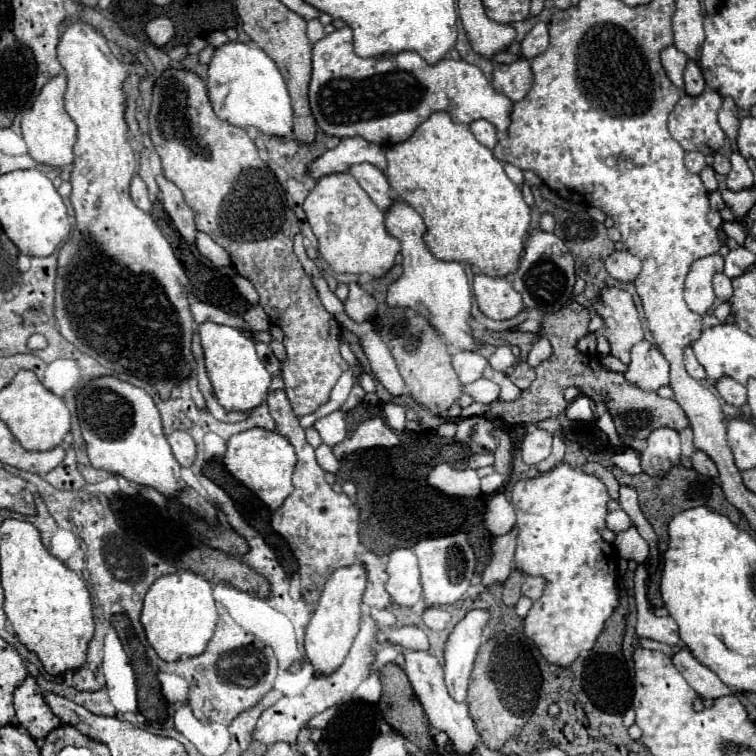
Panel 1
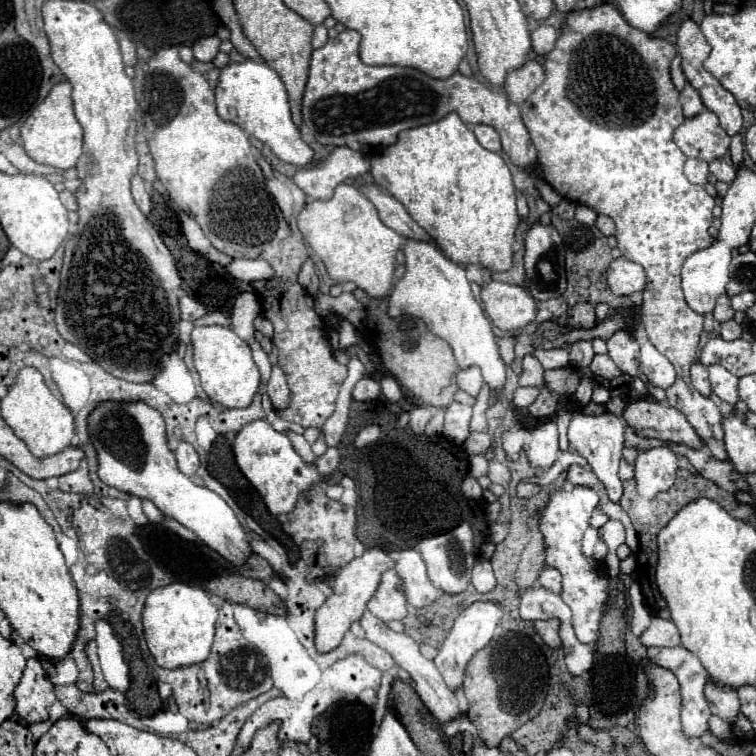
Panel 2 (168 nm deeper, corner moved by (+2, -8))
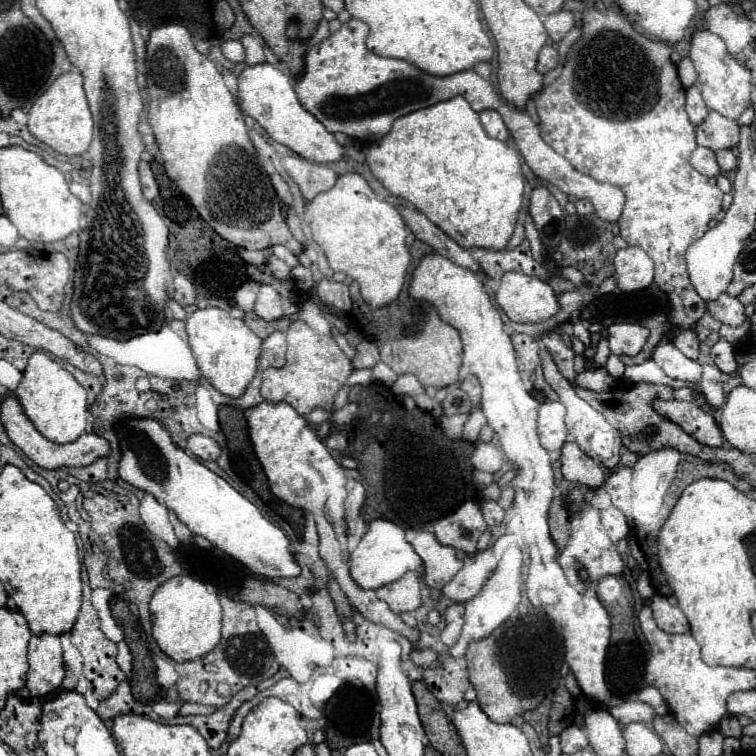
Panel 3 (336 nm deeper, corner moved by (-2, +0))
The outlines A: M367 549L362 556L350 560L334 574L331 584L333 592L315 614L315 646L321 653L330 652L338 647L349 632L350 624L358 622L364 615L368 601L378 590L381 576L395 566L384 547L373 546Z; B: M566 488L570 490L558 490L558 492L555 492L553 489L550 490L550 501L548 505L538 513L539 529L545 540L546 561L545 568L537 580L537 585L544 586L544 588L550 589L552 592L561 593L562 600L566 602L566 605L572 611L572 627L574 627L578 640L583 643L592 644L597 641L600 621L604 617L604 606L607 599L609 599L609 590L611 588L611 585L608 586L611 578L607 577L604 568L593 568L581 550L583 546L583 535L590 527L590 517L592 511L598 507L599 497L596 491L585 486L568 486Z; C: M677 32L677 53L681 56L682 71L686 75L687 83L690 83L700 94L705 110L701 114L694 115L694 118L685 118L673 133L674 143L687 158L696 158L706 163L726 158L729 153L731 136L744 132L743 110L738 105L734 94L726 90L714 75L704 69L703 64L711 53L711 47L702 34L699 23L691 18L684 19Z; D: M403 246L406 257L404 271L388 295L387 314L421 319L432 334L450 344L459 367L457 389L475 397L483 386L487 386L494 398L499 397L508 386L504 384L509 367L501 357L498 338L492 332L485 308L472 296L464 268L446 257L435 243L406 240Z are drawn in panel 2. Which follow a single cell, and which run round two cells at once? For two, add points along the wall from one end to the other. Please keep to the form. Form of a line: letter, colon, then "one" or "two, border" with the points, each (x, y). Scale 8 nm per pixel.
A: one
B: two, border (545, 567), (550, 566), (558, 571), (561, 576), (561, 592)
C: two, border (705, 109), (707, 108), (717, 117), (719, 125), (730, 137)
D: two, border (459, 371), (475, 366), (481, 373), (484, 385)

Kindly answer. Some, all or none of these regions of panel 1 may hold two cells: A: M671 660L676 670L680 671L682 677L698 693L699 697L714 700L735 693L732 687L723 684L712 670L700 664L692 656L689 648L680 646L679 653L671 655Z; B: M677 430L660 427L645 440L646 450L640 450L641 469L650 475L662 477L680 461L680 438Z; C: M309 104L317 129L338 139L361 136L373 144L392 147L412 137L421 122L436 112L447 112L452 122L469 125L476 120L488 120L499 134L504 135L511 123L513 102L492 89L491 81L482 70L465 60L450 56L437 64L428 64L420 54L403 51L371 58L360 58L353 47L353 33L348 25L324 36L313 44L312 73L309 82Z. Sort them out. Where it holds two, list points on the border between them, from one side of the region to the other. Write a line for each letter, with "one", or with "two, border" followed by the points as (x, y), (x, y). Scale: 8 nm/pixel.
A: one
B: one
C: one

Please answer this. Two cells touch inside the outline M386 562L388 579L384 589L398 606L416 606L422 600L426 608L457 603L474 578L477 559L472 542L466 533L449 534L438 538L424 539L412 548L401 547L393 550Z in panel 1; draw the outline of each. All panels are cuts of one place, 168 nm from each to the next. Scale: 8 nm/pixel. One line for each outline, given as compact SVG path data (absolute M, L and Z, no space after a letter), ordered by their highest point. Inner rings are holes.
M466 533L449 534L438 538L424 539L414 546L414 555L419 562L421 586L426 608L457 603L474 578L477 559L472 542Z
M412 548L393 550L386 562L388 579L384 589L398 606L416 606L422 600L422 586L419 562Z

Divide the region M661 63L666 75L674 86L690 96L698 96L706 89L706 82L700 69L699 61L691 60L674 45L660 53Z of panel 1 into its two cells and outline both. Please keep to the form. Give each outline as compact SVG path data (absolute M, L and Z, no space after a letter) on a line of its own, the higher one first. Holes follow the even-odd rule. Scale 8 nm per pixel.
M671 45L662 50L660 58L666 75L672 84L683 90L685 88L683 72L685 72L689 60L688 56L684 52L680 52L674 45Z
M688 60L685 72L683 72L683 79L685 88L682 92L688 93L690 96L698 96L707 87L697 60Z

